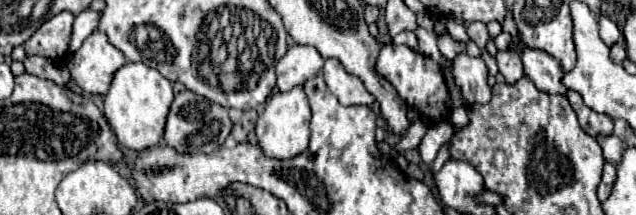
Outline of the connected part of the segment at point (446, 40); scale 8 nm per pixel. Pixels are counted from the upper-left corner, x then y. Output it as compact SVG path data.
M443 34L439 38L439 50L445 60L453 60L459 52L465 52L465 42L457 42L449 34Z

